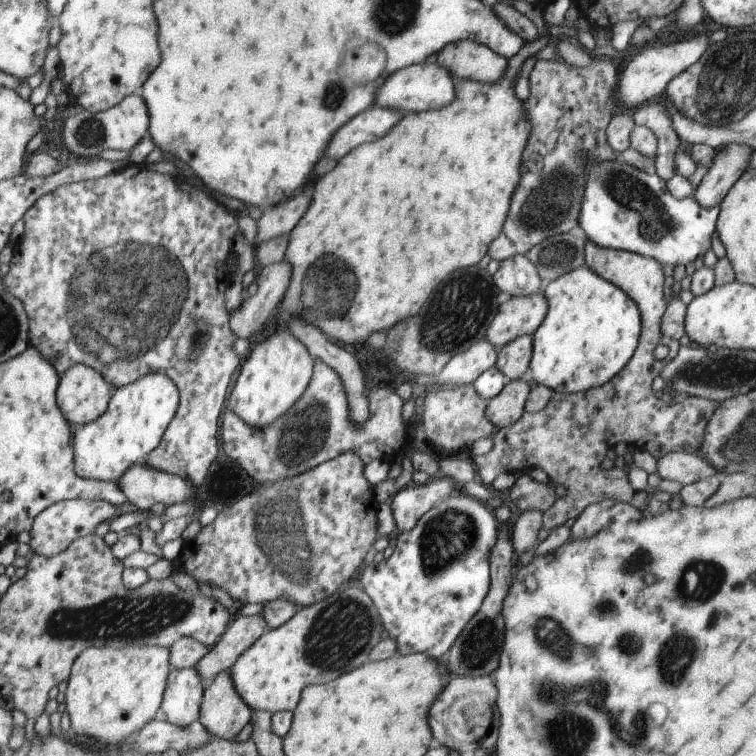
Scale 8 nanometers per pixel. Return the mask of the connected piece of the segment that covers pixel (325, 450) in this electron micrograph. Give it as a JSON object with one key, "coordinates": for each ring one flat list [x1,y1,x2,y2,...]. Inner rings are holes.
{"coordinates":[[315,359,313,375,307,389,302,396,291,406,291,409,278,417,271,425,264,429,257,429,252,425,242,422,239,416,230,408,226,409,222,416,222,448,228,455,246,470,250,478,254,478,260,484,274,484,292,478,310,470,320,462,336,458,340,453,352,451,362,458,364,464,372,460,393,461,395,454,405,451,410,442,407,426,402,421,402,406,405,401,396,390,388,388,368,389,369,417,365,423,354,423,351,419,345,388,341,383,340,375,330,368,322,360]]}

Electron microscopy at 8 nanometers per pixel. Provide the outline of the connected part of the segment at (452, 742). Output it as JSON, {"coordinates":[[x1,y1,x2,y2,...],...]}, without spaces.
{"coordinates":[[453,675,446,688,429,708,428,722,434,737,442,746,462,752,474,752,476,748,494,748,501,725,500,707,495,698,496,685,491,676,469,677]]}

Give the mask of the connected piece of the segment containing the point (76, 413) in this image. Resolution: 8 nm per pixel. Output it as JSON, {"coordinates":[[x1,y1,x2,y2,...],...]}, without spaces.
{"coordinates":[[83,363,72,365,62,375,57,399,71,423,86,425,101,417,112,394,112,384]]}

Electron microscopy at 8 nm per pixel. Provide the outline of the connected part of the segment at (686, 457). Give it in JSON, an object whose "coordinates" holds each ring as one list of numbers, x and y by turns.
{"coordinates":[[682,451,669,452,657,459,656,472,662,481,676,481,683,485,718,473,702,455]]}

